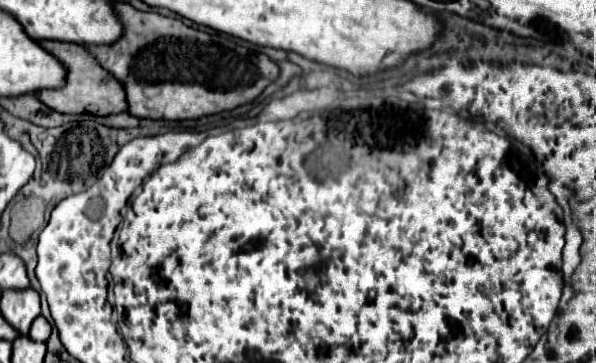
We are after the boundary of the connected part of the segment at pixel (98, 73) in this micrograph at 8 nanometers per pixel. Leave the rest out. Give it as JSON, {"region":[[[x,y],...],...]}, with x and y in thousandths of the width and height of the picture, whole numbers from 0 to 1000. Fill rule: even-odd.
{"region":[[[67,113],[67,124],[94,163],[101,163],[114,190],[111,234],[104,245],[74,245],[64,256],[64,273],[70,284],[77,284],[84,300],[97,311],[154,311],[168,322],[215,306],[215,278],[205,229],[178,190],[171,190],[168,174],[154,157],[154,146],[141,124],[104,113]]]}

